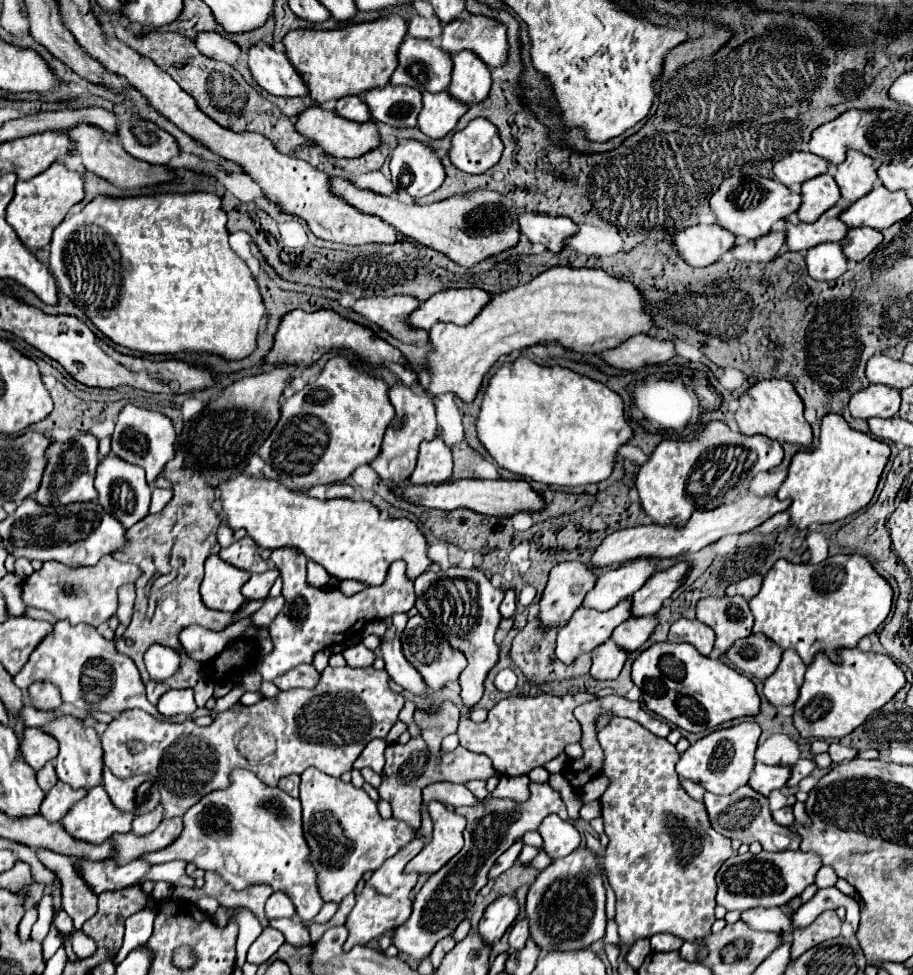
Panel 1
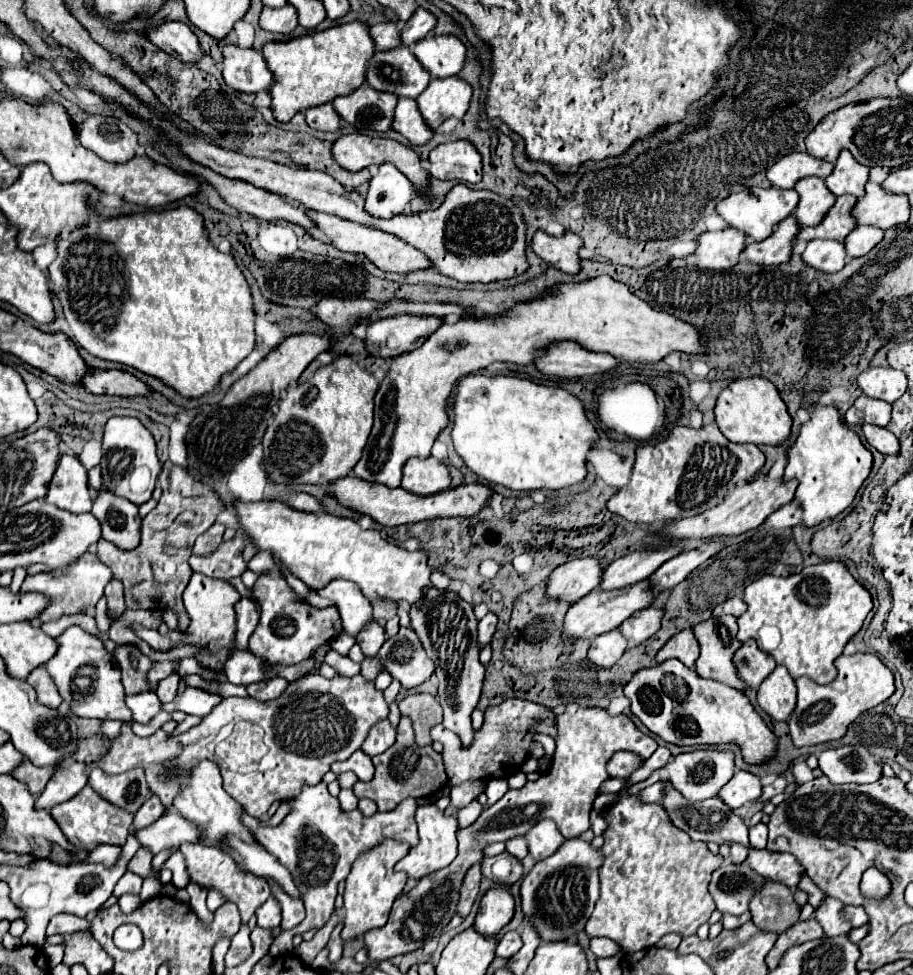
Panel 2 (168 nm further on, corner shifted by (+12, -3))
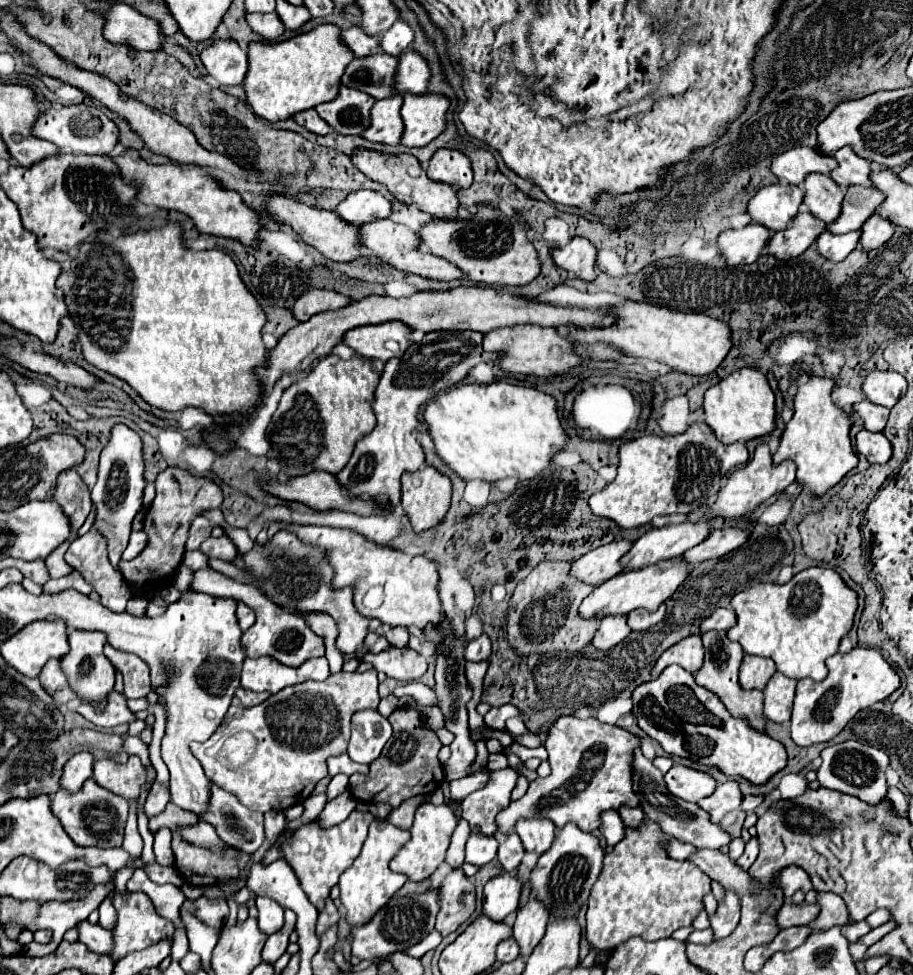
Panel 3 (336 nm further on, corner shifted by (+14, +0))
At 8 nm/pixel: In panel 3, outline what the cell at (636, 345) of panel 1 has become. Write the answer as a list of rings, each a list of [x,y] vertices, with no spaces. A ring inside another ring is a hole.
[[[516,325],[516,327],[504,327],[486,333],[482,341],[484,351],[504,351],[504,357],[500,359],[500,367],[510,373],[522,373],[522,375],[536,375],[536,377],[556,377],[556,375],[568,375],[574,367],[582,365],[582,357],[574,353],[574,343],[560,337],[556,329],[540,327],[540,325]]]

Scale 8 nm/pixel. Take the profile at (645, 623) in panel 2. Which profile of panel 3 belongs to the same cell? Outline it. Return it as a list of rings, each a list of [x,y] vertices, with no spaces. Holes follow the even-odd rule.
[[[664,603],[654,613],[650,613],[646,609],[634,609],[634,611],[628,613],[628,625],[630,625],[632,631],[646,631],[646,629],[654,627],[656,623],[660,623],[664,619],[664,615],[666,615]]]

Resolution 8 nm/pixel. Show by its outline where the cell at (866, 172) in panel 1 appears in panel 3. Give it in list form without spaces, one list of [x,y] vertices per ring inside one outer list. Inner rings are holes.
[[[842,147],[834,157],[838,161],[838,167],[830,173],[834,183],[840,187],[870,185],[870,161],[858,157],[850,147]]]

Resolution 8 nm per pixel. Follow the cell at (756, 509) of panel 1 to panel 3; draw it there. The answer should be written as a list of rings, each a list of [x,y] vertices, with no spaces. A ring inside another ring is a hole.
[[[758,445],[754,459],[748,465],[744,465],[742,469],[734,471],[730,475],[726,487],[718,493],[718,501],[710,507],[708,519],[718,519],[718,517],[740,519],[740,517],[746,517],[752,511],[756,511],[766,499],[782,493],[794,481],[796,481],[796,465],[792,461],[784,461],[780,465],[774,465],[770,451],[768,451],[768,445]]]

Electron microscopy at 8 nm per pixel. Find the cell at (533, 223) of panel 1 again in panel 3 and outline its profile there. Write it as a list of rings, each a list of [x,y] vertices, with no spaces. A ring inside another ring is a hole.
[[[572,237],[568,245],[550,249],[550,255],[558,267],[568,271],[570,277],[580,277],[584,281],[596,279],[596,249],[584,237]]]

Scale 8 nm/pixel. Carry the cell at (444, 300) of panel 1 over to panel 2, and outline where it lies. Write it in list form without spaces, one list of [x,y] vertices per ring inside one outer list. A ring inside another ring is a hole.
[[[394,316],[388,320],[370,322],[366,328],[366,350],[372,356],[394,358],[418,348],[442,320],[428,320],[420,316]]]

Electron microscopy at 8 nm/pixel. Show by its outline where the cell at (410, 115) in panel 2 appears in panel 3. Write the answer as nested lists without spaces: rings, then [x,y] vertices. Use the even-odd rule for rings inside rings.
[[[402,95],[376,101],[376,105],[372,107],[372,123],[362,133],[362,137],[388,145],[400,145],[404,129],[400,109],[402,109]]]

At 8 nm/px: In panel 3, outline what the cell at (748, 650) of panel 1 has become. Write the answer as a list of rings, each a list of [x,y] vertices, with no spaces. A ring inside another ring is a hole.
[[[744,655],[740,665],[740,683],[742,689],[764,689],[768,679],[776,673],[774,661],[768,657],[750,657]]]

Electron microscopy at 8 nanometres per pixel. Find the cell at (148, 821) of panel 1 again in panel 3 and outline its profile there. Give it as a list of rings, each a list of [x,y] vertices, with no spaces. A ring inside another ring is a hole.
[[[154,783],[152,789],[150,789],[150,793],[148,793],[148,797],[146,797],[146,803],[144,803],[146,817],[154,817],[154,815],[162,813],[168,801],[170,801],[168,789],[164,785],[160,785],[160,783]]]

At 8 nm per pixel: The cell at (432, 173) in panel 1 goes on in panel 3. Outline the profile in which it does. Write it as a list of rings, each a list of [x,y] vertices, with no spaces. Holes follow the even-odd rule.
[[[360,189],[350,193],[338,207],[336,213],[354,225],[362,225],[362,223],[370,223],[376,219],[384,219],[390,217],[392,213],[392,203],[380,193],[380,191],[372,191],[372,189]]]

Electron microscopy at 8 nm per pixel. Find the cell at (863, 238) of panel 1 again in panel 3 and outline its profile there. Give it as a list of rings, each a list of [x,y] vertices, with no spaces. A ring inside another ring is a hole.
[[[872,215],[860,229],[860,239],[858,239],[858,247],[862,251],[870,251],[876,249],[880,245],[884,245],[894,233],[894,227],[890,221],[882,219],[880,215]]]

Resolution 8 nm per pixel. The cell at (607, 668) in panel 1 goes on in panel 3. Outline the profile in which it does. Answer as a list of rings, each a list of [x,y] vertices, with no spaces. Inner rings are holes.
[[[616,615],[616,617],[604,617],[600,621],[600,627],[594,635],[592,645],[600,651],[608,651],[620,641],[624,641],[630,635],[630,627],[626,625],[626,617]]]

